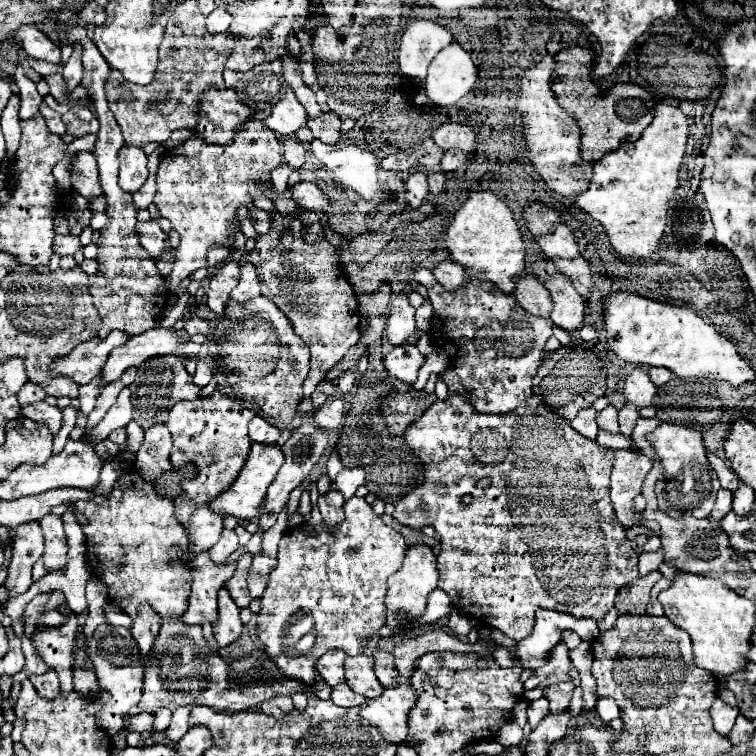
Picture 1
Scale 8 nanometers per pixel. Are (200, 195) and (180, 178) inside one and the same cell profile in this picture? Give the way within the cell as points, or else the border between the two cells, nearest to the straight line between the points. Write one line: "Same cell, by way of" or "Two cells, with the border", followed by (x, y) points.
Same cell, by way of (188, 187)

